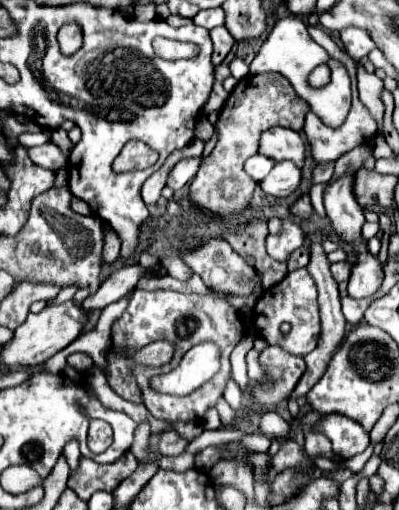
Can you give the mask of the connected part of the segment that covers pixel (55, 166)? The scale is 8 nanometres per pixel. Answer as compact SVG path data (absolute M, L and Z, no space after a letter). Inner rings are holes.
M46 142L42 146L34 146L34 148L28 148L28 156L34 164L40 164L48 170L60 170L68 164L68 156L52 142Z

